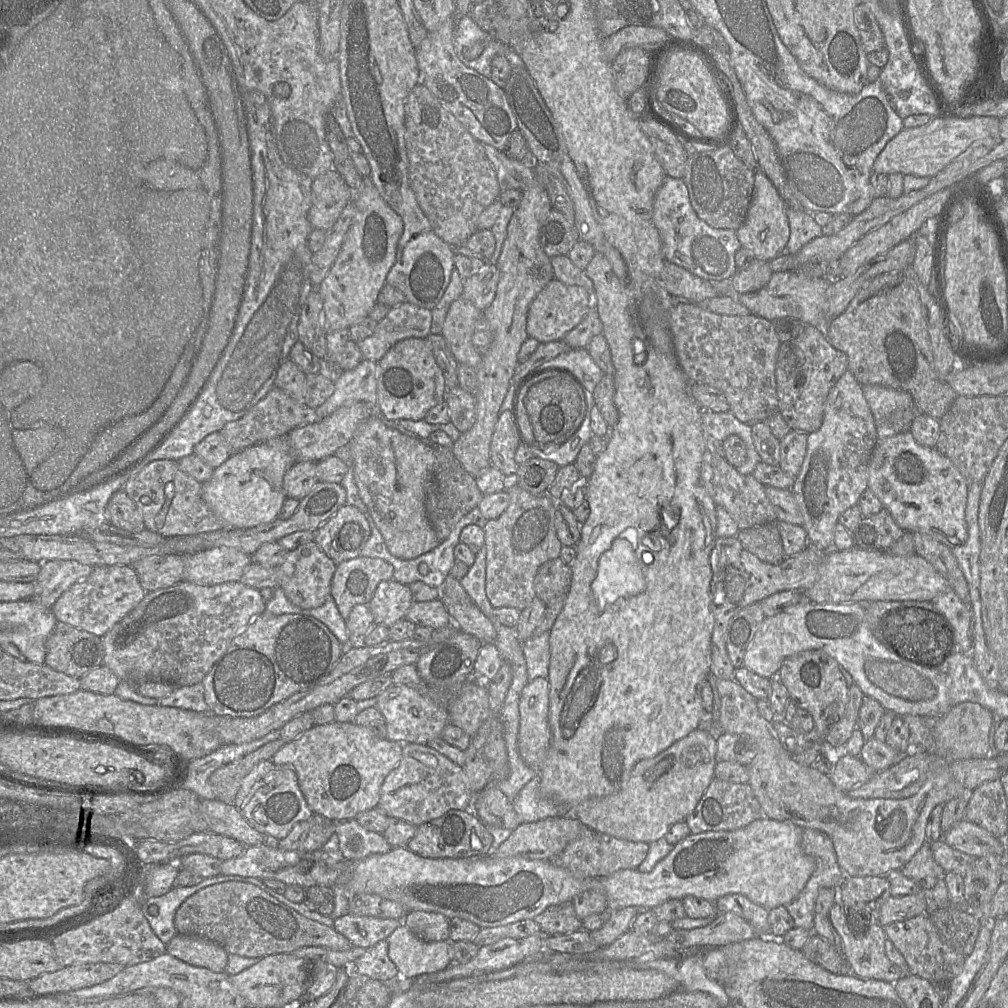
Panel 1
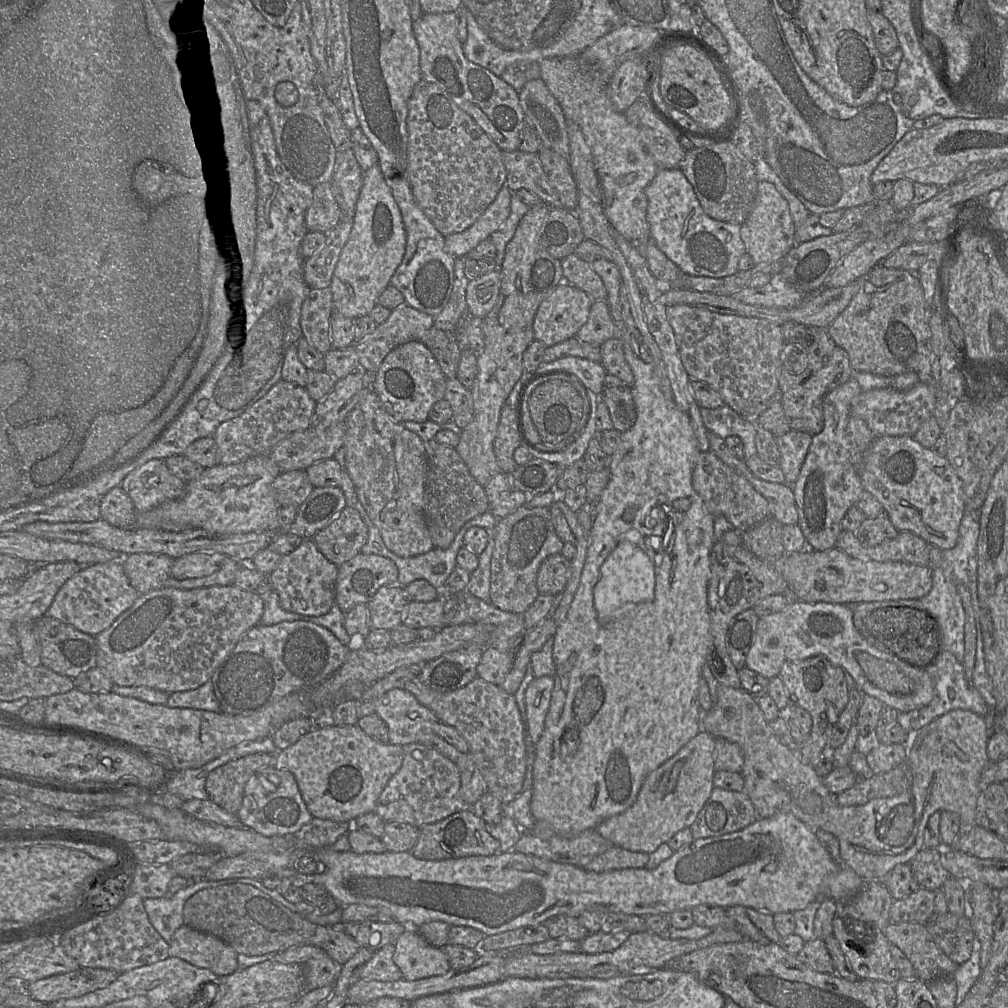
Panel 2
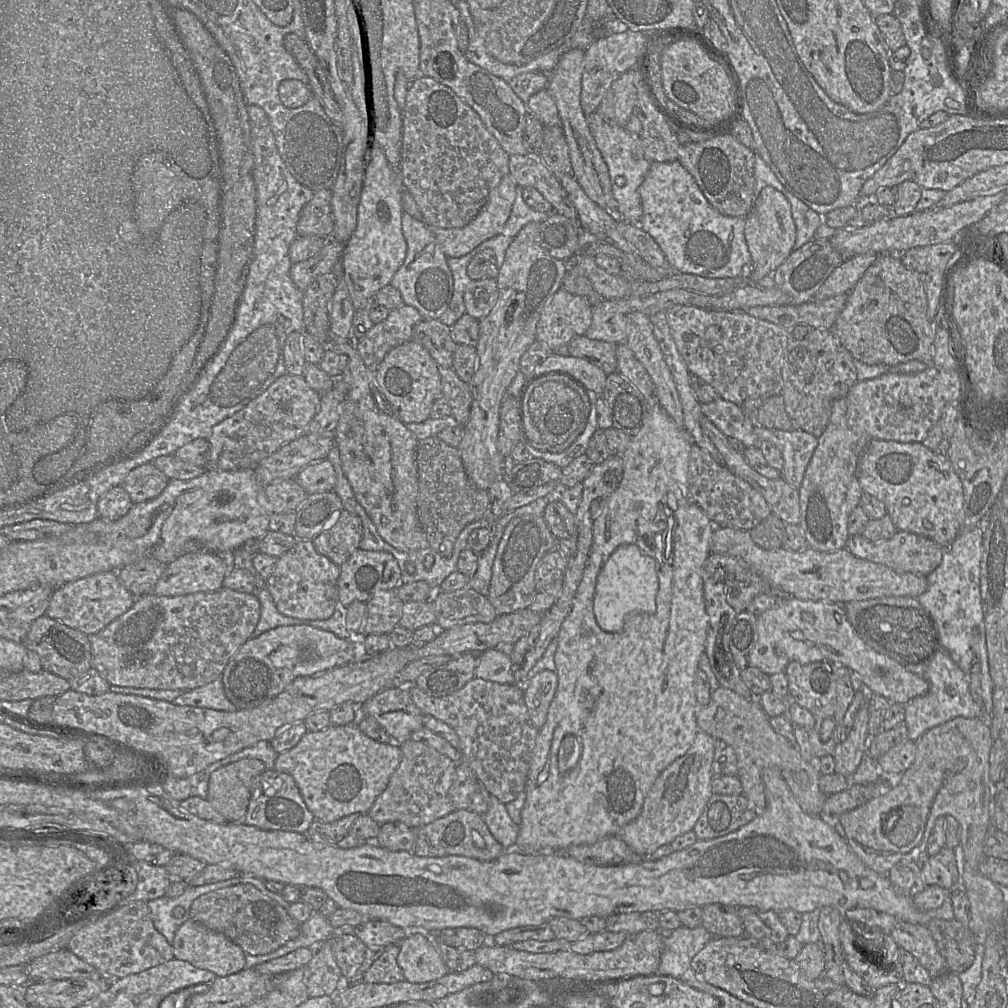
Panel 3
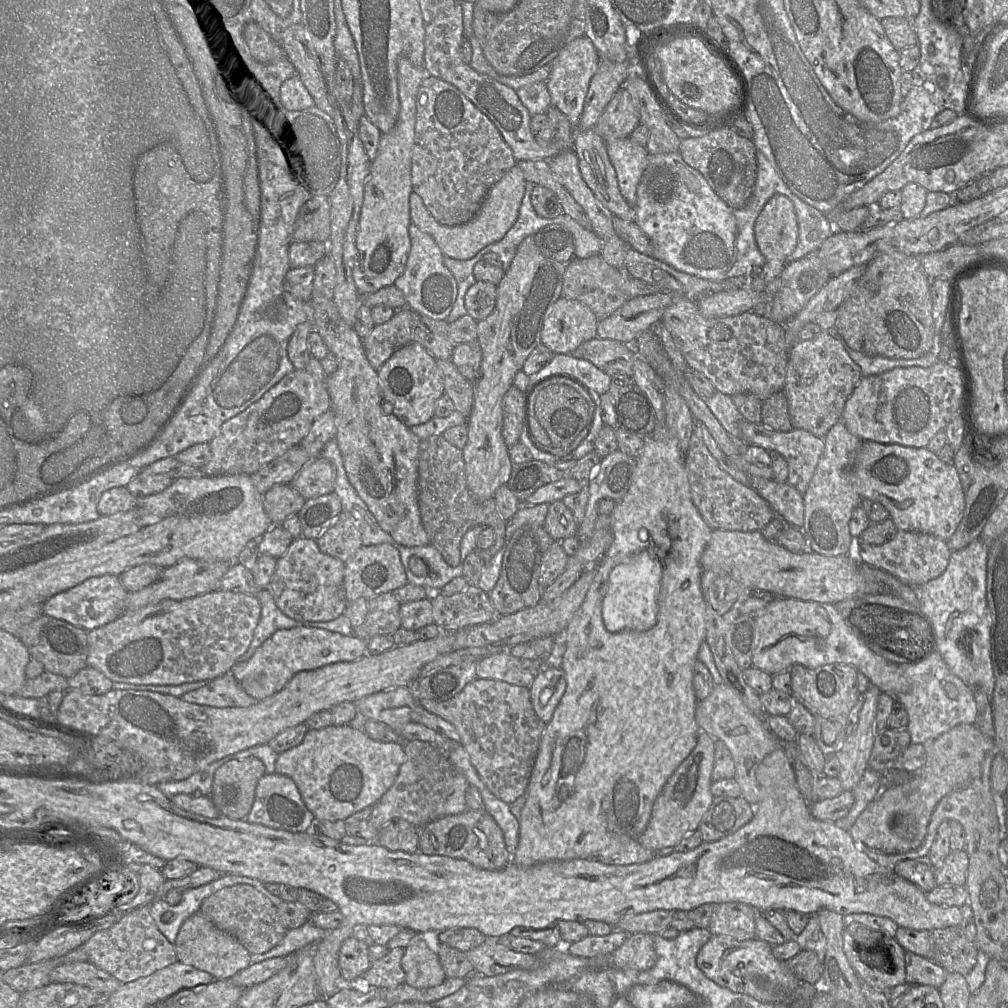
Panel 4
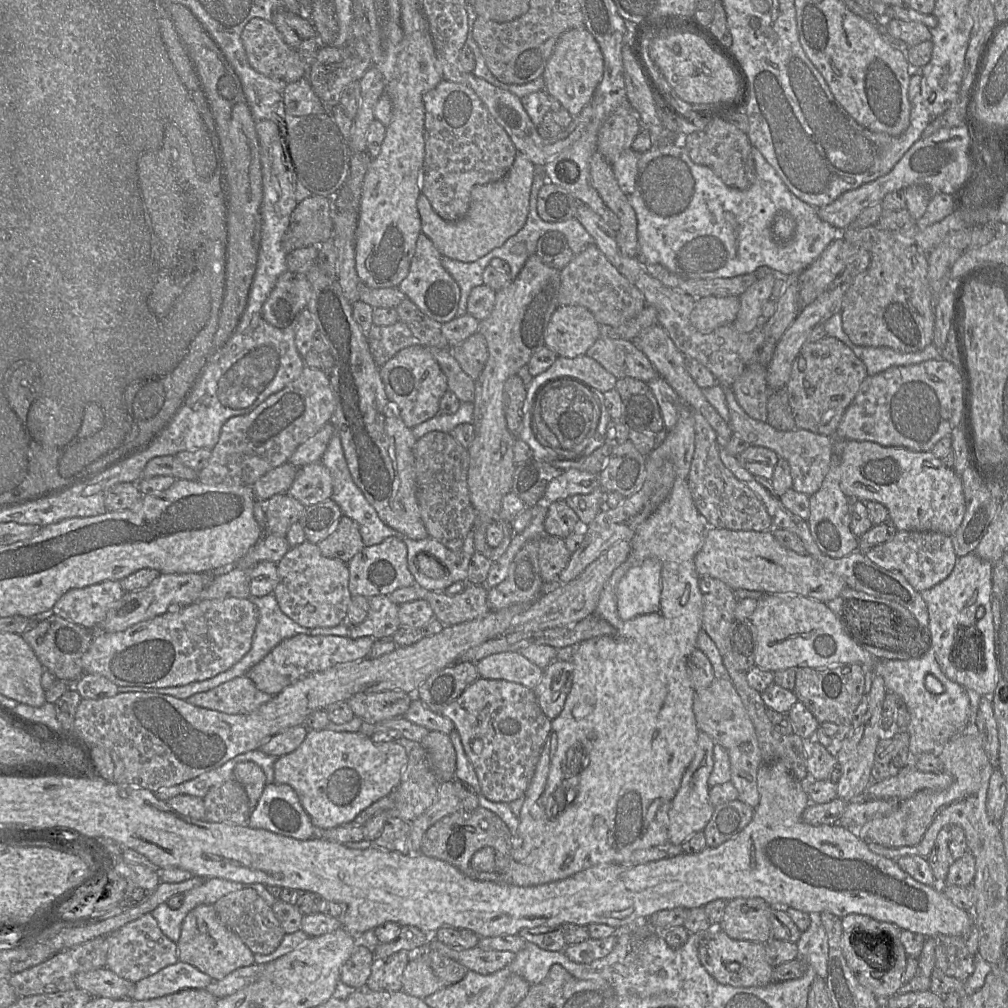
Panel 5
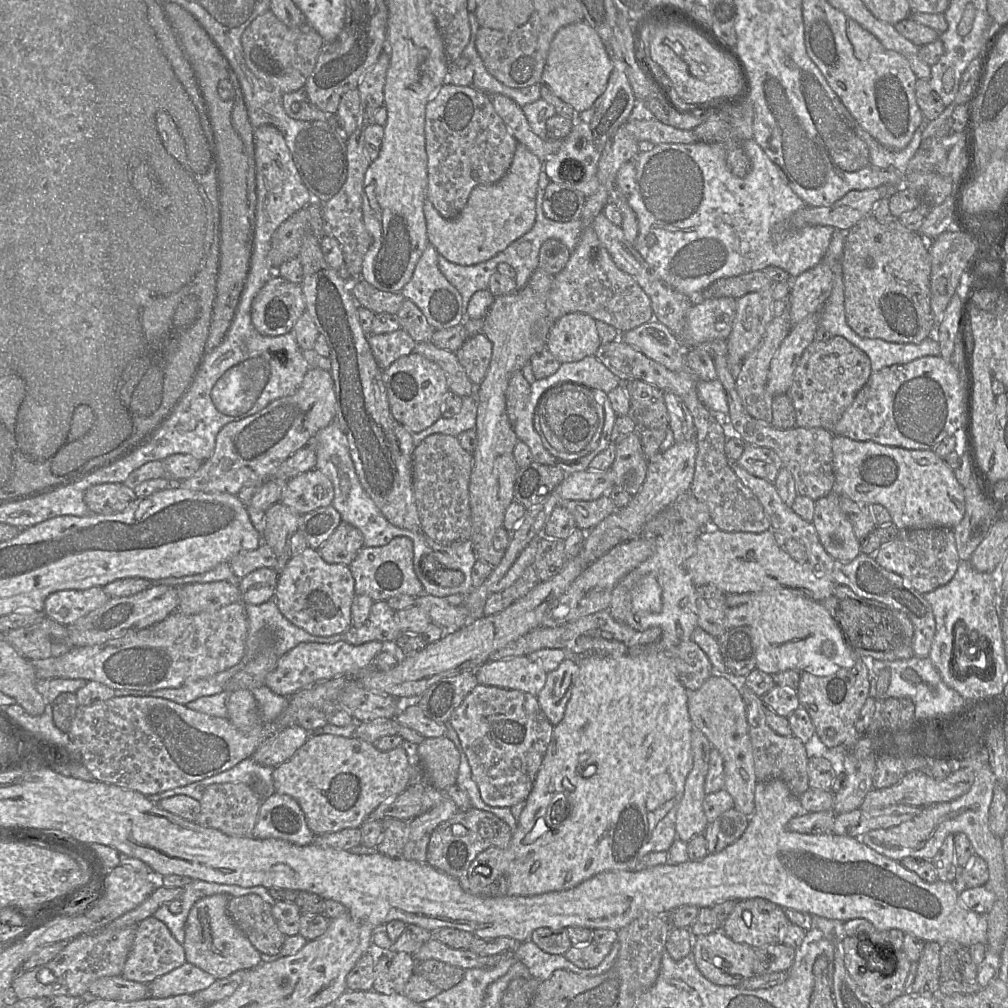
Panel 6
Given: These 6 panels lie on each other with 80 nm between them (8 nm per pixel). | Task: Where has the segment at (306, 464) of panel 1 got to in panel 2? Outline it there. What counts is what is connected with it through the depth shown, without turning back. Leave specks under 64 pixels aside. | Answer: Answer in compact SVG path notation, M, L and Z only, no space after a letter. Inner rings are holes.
M306 470L282 472L272 483L274 496L280 507L300 506L313 488Z

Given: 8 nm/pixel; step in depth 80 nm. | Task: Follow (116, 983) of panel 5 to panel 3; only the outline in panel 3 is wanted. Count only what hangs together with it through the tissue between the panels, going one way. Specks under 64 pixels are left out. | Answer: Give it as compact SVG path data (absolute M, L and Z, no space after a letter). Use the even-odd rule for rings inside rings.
M68 948L33 959L27 964L29 982L59 979L98 980L101 975L94 967L75 956Z

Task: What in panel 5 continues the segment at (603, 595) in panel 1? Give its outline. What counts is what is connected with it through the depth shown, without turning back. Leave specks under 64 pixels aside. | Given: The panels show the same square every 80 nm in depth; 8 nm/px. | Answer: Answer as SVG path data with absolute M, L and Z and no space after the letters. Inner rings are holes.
M647 558L640 565L630 568L619 581L616 590L617 611L622 621L659 612L661 596L661 564L656 558Z

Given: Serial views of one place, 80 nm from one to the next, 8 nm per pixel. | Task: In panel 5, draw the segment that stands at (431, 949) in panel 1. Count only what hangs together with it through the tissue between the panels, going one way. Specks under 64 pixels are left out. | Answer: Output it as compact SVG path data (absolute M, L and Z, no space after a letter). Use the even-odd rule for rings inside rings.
M428 950L416 951L403 973L402 990L414 997L424 999L442 988L428 962Z

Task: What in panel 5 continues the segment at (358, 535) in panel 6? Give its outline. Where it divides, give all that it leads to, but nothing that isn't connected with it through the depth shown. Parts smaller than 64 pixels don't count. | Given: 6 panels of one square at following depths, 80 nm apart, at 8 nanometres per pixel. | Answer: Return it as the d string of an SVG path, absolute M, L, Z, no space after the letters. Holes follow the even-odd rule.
M344 515L317 546L324 557L346 564L365 547L358 523Z

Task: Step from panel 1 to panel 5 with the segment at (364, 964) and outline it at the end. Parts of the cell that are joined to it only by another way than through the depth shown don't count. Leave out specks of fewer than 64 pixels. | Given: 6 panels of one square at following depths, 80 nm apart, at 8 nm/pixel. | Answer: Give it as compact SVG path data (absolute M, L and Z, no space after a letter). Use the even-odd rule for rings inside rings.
M400 950L385 958L375 958L366 987L373 991L401 991L404 969L411 954Z

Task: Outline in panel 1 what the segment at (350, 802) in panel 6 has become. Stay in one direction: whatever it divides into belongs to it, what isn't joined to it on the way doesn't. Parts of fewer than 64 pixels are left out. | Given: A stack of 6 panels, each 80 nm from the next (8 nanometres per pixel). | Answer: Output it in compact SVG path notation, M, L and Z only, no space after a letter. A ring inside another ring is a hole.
M333 721L329 724L314 725L296 739L285 743L271 760L277 766L289 766L294 769L300 790L314 814L341 822L355 819L359 813L377 807L384 779L402 758L402 746L400 742L379 738L355 722Z

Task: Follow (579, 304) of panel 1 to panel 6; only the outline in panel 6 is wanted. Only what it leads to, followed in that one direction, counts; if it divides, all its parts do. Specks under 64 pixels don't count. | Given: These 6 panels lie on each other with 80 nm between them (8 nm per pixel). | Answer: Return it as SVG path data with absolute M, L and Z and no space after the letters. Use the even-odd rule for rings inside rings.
M573 312L552 324L546 350L560 363L571 363L594 356L600 344L595 319L585 313Z

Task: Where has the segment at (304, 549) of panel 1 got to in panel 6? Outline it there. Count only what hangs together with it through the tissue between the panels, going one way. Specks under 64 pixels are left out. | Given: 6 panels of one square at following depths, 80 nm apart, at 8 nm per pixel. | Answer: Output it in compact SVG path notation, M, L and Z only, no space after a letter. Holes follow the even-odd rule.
M307 547L302 553L292 556L287 562L285 568L278 574L277 585L275 589L275 602L281 614L292 624L303 629L314 636L329 637L345 633L351 625L351 605L355 597L354 579L350 572L349 566L342 564L329 564L325 562L316 549Z

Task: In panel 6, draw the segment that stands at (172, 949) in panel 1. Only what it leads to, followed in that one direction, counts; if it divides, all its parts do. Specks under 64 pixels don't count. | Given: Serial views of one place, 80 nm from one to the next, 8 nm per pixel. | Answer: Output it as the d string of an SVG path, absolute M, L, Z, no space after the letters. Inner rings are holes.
M214 894L199 899L190 909L185 923L182 946L186 962L211 974L215 979L226 978L238 970L251 970L262 963L261 953L228 915L230 897L228 894Z

